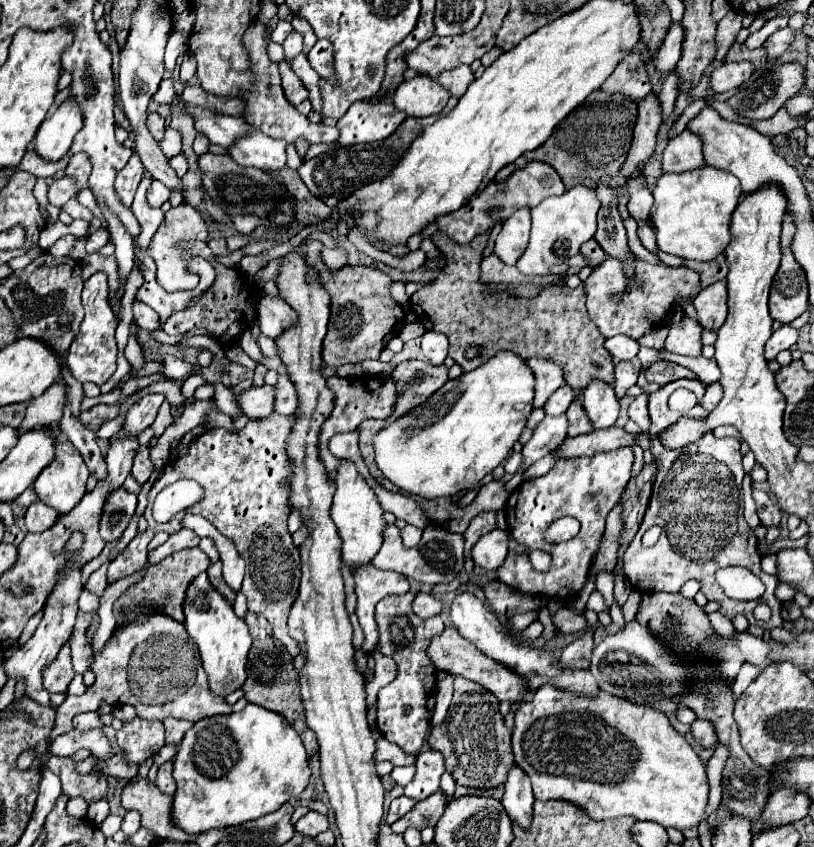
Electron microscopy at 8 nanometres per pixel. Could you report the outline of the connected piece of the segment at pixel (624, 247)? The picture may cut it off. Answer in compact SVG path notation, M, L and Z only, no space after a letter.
M601 182L599 186L599 200L601 200L601 210L599 210L599 228L595 232L597 244L605 250L607 256L615 260L631 260L633 252L627 242L627 232L623 228L623 220L617 210L617 198L613 196L613 188Z

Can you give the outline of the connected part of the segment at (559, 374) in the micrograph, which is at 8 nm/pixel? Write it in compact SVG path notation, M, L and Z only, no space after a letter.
M531 358L527 360L527 366L531 368L531 372L535 374L535 398L533 398L533 408L541 408L547 398L565 384L563 380L563 370L549 362L549 360L539 360L539 358Z

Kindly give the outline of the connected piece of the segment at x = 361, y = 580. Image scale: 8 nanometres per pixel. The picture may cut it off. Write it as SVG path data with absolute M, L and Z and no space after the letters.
M367 564L355 570L355 590L357 590L357 618L365 634L363 652L369 654L377 644L377 624L375 624L375 606L387 594L405 594L409 590L409 580L397 572L377 570Z

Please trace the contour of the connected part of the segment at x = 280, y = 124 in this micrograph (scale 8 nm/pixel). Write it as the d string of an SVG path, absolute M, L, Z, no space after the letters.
M255 20L255 22L247 28L247 32L243 34L243 46L245 46L247 52L249 52L251 70L253 70L253 76L255 76L253 86L251 86L251 92L243 96L243 102L245 102L245 108L247 108L245 120L247 120L253 128L257 128L257 130L261 130L261 126L255 126L255 124L263 124L263 130L261 130L261 132L265 132L265 134L271 136L271 138L281 138L281 140L285 140L285 142L295 142L295 140L301 138L301 136L303 136L309 144L321 144L321 142L323 142L323 144L331 144L331 142L335 142L335 140L339 138L339 130L337 130L335 126L325 126L325 124L321 124L321 122L319 122L319 124L311 124L311 122L307 120L307 116L299 114L299 112L295 110L295 106L291 106L291 104L287 102L287 98L285 98L285 94L283 94L283 90L281 90L279 66L277 66L275 62L271 62L269 56L267 56L263 32L265 32L265 26L263 26L259 20Z

